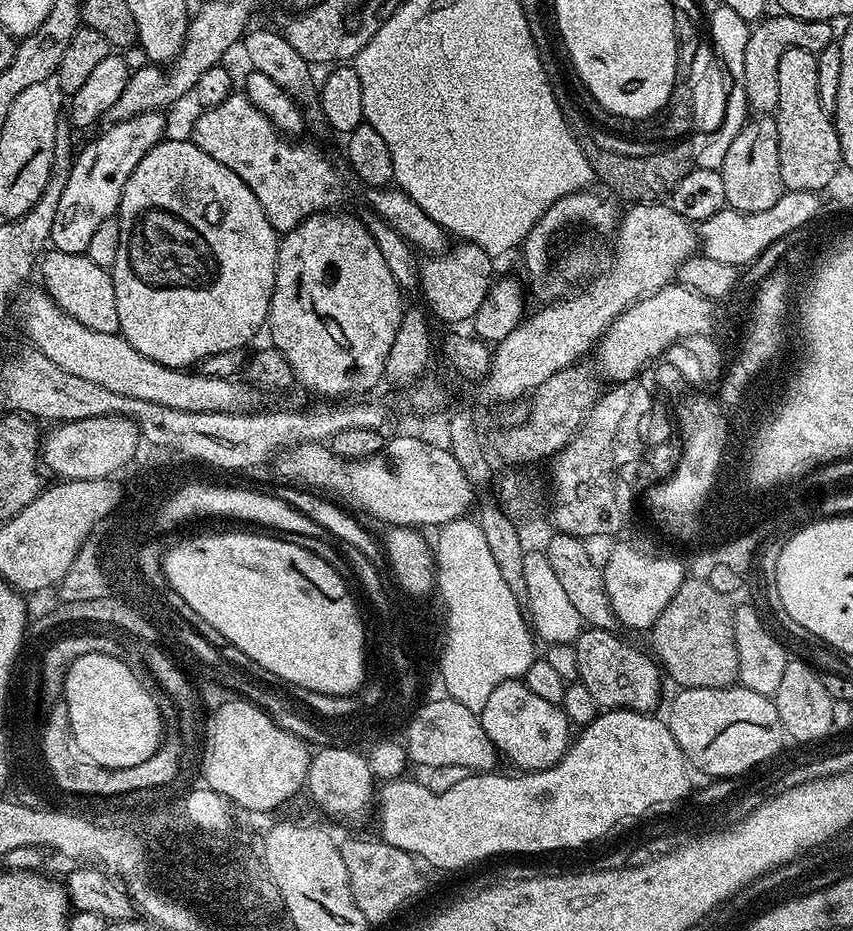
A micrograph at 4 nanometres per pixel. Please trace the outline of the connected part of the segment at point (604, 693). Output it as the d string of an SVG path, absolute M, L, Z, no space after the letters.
M589 626L581 631L574 641L579 668L578 680L590 690L594 702L601 709L625 708L631 712L655 713L660 704L661 669L647 651L639 652L634 645L627 644L616 634L612 630Z

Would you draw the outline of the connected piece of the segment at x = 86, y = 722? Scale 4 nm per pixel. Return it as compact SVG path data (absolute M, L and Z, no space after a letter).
M83 654L69 668L65 676L64 700L65 713L73 722L76 735L70 740L79 740L83 744L82 751L93 752L92 756L99 762L111 762L114 766L125 765L132 767L145 762L160 748L164 735L164 721L159 712L151 691L144 689L143 679L131 672L125 661L108 654Z

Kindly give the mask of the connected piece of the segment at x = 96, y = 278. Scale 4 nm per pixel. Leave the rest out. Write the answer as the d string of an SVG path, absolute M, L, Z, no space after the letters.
M48 250L39 261L38 276L39 272L44 279L43 287L52 297L52 301L62 310L66 310L70 318L78 318L82 326L90 326L90 330L98 330L102 334L119 333L118 302L114 302L114 282L109 269L94 266L94 262L90 262L90 258L83 252L66 254Z

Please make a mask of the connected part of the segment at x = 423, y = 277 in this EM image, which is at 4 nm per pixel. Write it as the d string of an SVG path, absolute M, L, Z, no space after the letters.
M462 242L451 253L441 258L428 258L419 267L419 289L431 310L446 322L471 321L478 307L482 306L494 282L493 257L477 244Z

